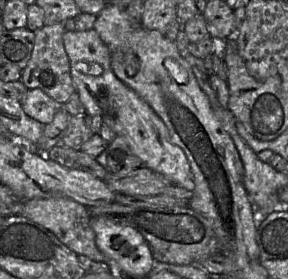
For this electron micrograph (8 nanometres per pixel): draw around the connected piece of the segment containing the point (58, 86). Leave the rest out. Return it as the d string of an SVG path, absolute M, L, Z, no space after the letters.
M55 23L44 25L34 32L32 54L25 68L21 70L20 79L28 89L41 89L60 106L76 92L70 73L69 58L63 43L63 35L66 31L63 23Z

